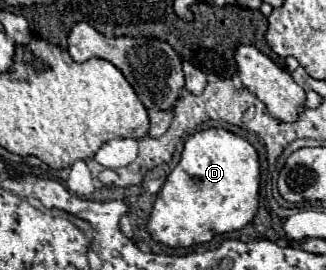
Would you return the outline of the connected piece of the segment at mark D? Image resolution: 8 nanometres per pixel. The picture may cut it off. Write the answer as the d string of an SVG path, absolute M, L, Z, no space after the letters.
M206 129L188 137L176 169L168 175L148 217L148 233L168 247L192 247L218 233L242 229L258 211L260 163L256 149L226 129Z

